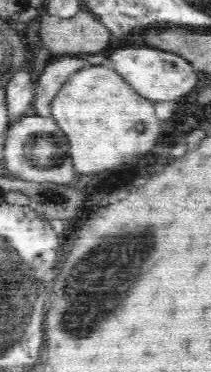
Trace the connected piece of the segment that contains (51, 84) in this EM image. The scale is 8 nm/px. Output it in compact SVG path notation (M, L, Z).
M63 55L47 62L37 82L31 114L51 117L51 101L71 74L87 67L89 62L85 58L87 57Z

